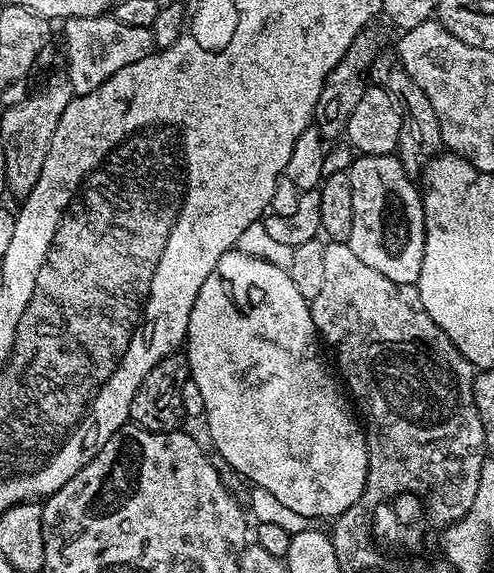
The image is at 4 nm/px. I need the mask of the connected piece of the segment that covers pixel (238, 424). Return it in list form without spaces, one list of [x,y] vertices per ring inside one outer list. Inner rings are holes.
[[[230,250],[223,254],[223,258],[219,258],[215,270],[211,270],[211,274],[207,274],[207,282],[203,282],[203,286],[199,290],[199,298],[195,298],[195,306],[191,310],[191,318],[185,331],[186,341],[183,348],[189,358],[190,377],[199,386],[199,394],[203,394],[203,406],[205,407],[203,420],[209,423],[209,436],[213,439],[218,454],[239,475],[246,476],[250,480],[250,485],[270,491],[288,509],[310,518],[316,518],[316,516],[335,518],[339,514],[343,514],[343,510],[350,508],[363,494],[367,466],[369,465],[369,447],[366,444],[366,429],[363,427],[362,421],[355,415],[342,385],[335,379],[332,371],[329,373],[327,369],[321,368],[321,360],[317,357],[319,337],[317,328],[313,325],[309,305],[310,301],[305,300],[303,294],[299,294],[299,290],[295,290],[295,282],[291,282],[286,269],[271,266],[271,262],[263,262],[259,258],[251,258],[251,254]]]

